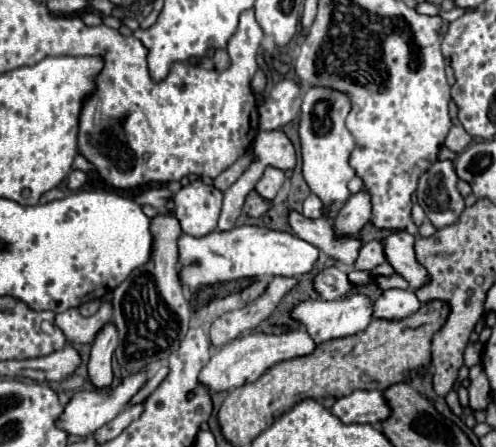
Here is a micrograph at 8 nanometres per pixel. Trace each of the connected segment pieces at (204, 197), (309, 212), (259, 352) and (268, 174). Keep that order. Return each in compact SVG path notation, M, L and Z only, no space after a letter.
M191 181L175 195L175 217L181 231L191 237L203 237L217 229L223 193L201 181Z
M309 195L303 201L303 215L309 219L319 219L321 217L321 199L317 199L317 195Z
M297 329L297 331L289 331L289 333L281 333L281 335L249 333L249 335L243 335L241 339L235 339L233 343L221 347L209 359L209 363L199 373L199 385L207 387L209 395L221 393L221 391L229 391L233 387L241 387L245 383L257 381L275 363L309 355L315 349L317 349L317 345L315 345L315 341L311 339L311 335L305 329Z
M267 167L265 173L263 173L263 177L257 181L255 191L257 191L259 195L263 195L265 199L275 199L277 191L279 191L281 185L283 185L283 179L285 179L285 175L283 175L281 169Z

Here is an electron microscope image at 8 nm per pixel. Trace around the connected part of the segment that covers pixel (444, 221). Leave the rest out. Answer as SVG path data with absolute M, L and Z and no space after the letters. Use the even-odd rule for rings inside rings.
M435 161L419 179L417 203L433 227L441 229L459 221L465 209L463 197L457 191L457 175L451 161Z

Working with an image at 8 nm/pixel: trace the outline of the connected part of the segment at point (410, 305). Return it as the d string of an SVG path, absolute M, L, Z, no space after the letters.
M387 289L375 301L373 315L379 319L405 319L421 307L413 289Z

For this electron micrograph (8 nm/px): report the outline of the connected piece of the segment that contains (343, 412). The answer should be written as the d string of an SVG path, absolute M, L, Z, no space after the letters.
M353 391L347 397L337 399L331 409L343 423L371 423L381 425L391 409L383 397L383 391Z

